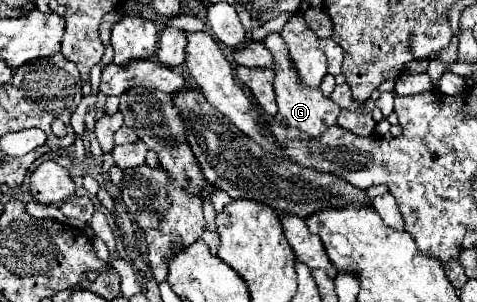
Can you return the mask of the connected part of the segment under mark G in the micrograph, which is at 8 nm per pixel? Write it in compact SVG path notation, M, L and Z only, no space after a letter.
M269 33L263 39L263 45L271 51L273 59L275 59L275 97L277 97L277 107L279 113L273 117L271 121L271 131L275 135L277 141L285 141L285 139L307 139L307 137L317 137L321 133L325 133L331 125L337 123L337 117L341 113L341 107L337 103L333 103L327 95L323 95L323 91L319 87L303 87L299 83L299 77L295 75L295 67L291 67L291 55L287 51L287 45L283 43L279 33Z

